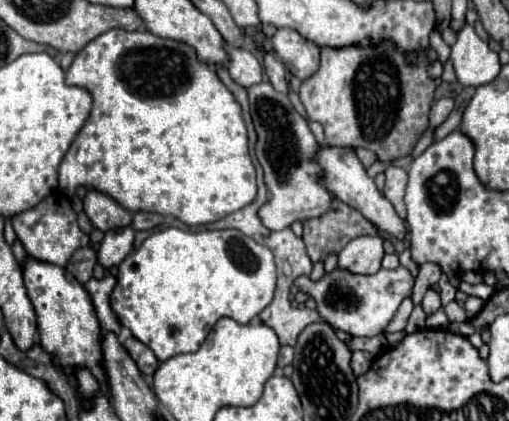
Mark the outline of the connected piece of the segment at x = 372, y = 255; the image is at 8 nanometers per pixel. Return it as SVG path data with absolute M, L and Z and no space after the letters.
M358 237L350 241L338 255L338 269L346 269L356 275L374 275L380 271L380 261L384 255L382 237Z

